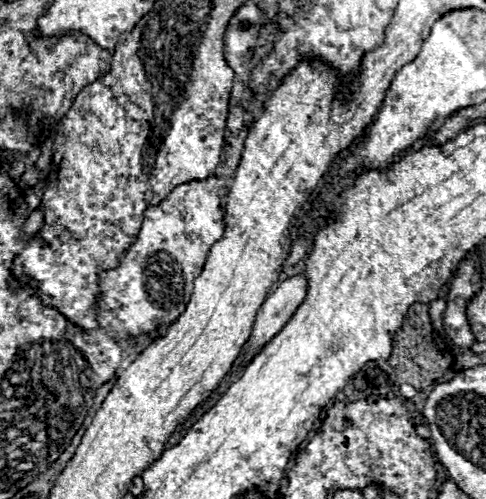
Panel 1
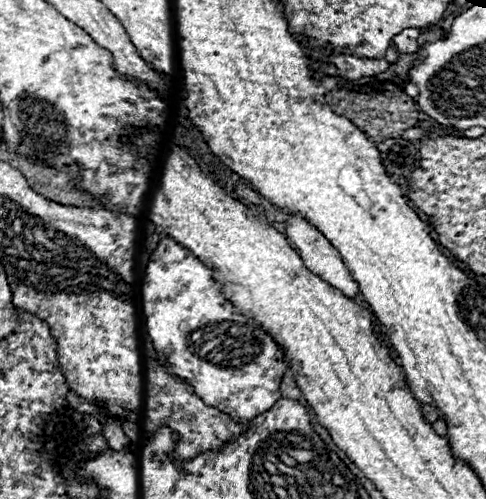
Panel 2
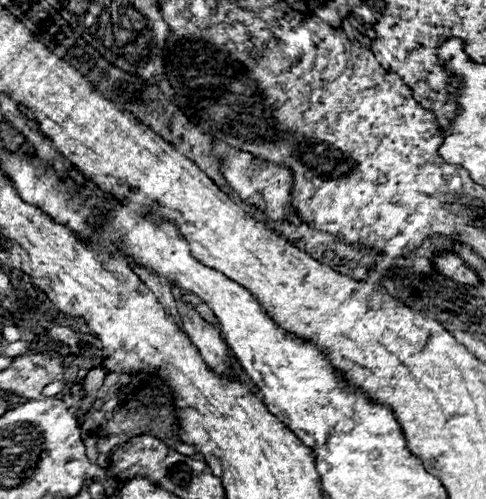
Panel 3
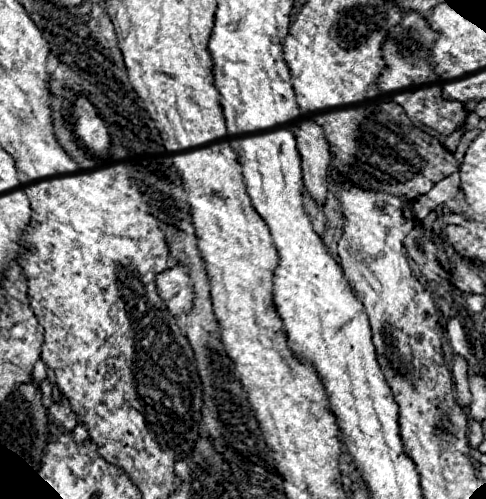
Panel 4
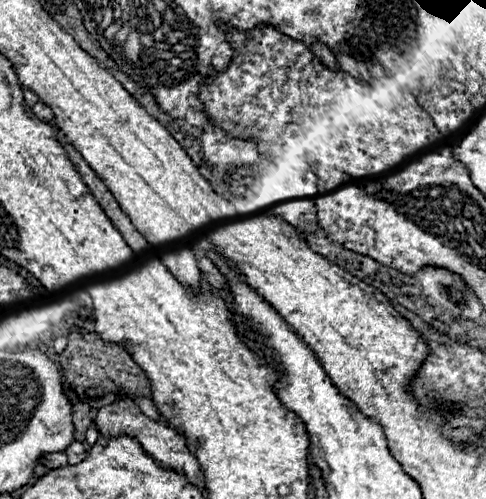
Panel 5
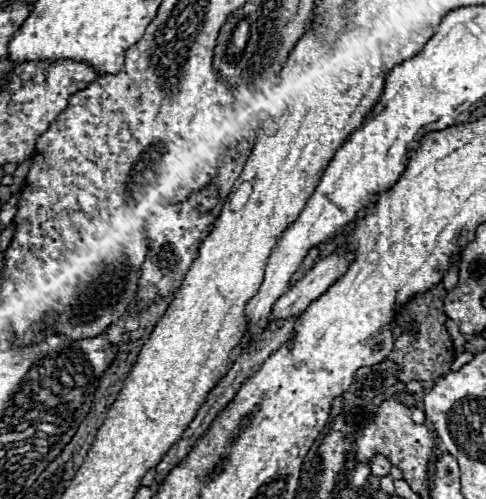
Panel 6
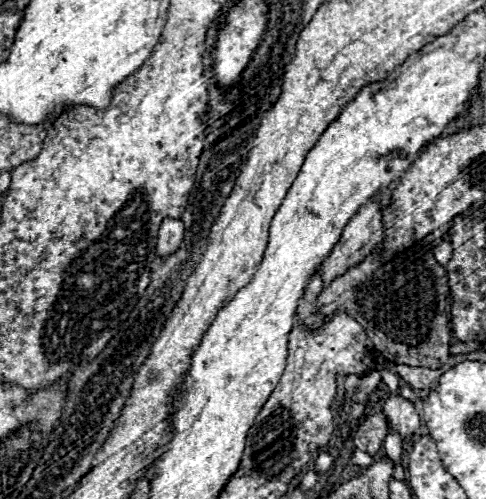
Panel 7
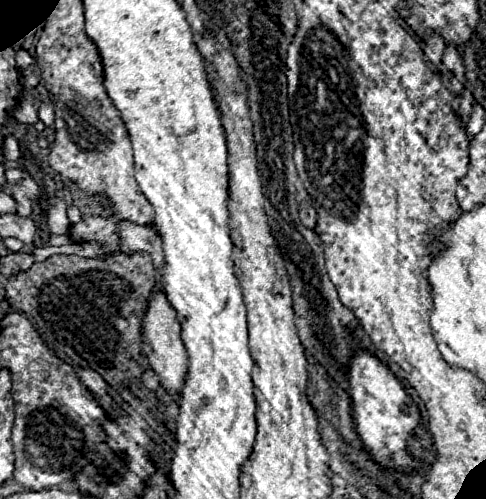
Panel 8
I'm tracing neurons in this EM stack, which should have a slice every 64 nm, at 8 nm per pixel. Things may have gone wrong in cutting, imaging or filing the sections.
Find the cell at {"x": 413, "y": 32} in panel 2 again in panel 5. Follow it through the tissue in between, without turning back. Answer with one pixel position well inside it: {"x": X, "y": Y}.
{"x": 75, "y": 452}

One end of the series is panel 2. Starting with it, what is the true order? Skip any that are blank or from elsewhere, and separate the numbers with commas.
2, 1, 5, 6, 3, 4, 7, 8

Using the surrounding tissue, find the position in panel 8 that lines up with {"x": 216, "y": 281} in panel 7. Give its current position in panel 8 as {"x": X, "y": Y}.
{"x": 246, "y": 205}

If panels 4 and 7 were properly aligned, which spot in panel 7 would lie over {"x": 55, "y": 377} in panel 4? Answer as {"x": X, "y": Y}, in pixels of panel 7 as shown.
{"x": 12, "y": 196}

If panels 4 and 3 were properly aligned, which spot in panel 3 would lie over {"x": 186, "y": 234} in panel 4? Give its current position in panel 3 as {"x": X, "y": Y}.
{"x": 292, "y": 236}

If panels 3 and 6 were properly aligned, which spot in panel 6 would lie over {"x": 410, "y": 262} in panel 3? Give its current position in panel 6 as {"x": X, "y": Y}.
{"x": 233, "y": 90}

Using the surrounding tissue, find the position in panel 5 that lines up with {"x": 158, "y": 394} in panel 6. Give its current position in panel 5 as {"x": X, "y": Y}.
{"x": 124, "y": 142}

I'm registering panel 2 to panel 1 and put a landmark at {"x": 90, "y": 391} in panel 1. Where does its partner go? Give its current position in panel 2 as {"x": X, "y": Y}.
{"x": 308, "y": 438}

